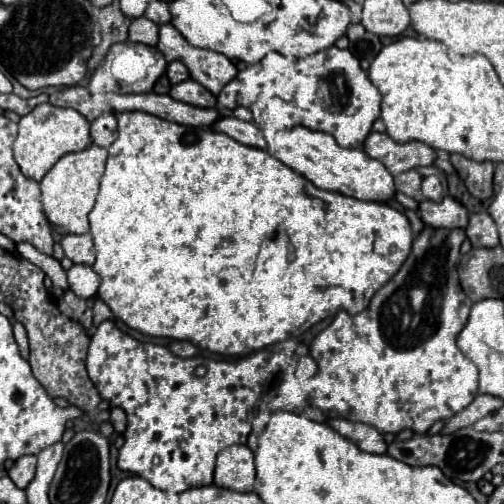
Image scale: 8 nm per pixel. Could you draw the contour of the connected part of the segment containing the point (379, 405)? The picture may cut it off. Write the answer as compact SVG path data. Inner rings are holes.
M423 227L423 231L417 235L417 239L413 241L413 249L407 257L407 261L401 265L401 269L391 277L391 281L387 285L383 285L371 299L369 307L357 315L349 315L345 311L337 313L337 317L331 321L331 325L327 325L311 343L309 343L309 355L317 361L317 373L303 383L301 391L303 397L309 405L321 409L321 411L331 411L337 413L349 421L361 421L367 425L373 425L375 429L379 429L381 433L399 433L403 429L411 429L413 433L427 433L429 427L439 421L439 419L451 419L455 413L463 411L473 397L477 395L477 369L475 365L463 357L463 353L459 351L455 339L459 335L459 331L463 329L463 325L467 323L469 311L471 311L471 299L463 293L461 285L459 285L459 277L457 277L457 263L459 263L459 249L461 243L465 239L465 231L463 229L431 229L431 227Z

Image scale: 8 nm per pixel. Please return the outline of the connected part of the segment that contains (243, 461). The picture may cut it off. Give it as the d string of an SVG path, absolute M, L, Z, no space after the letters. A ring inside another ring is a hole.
M231 445L219 451L213 483L233 491L253 491L255 463L247 445Z

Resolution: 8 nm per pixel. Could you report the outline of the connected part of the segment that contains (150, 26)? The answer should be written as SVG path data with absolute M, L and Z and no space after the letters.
M137 17L129 25L129 41L133 43L145 43L155 47L157 35L159 35L159 25L155 25L153 21L147 21L147 17Z

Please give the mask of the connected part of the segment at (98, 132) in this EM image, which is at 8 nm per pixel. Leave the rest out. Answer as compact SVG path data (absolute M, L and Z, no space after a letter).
M103 113L91 123L93 143L99 147L109 147L117 137L117 117L115 113Z

